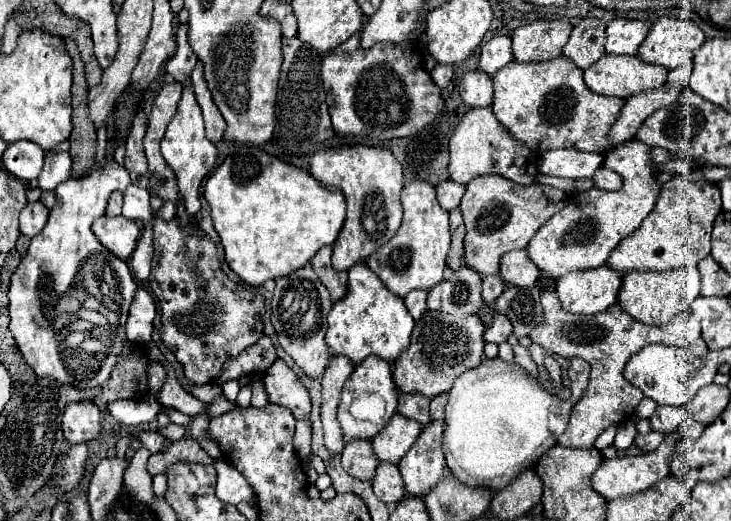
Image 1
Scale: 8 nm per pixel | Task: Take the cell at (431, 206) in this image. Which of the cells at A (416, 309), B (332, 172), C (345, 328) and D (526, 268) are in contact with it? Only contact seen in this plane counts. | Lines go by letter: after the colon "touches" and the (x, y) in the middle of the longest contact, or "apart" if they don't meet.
A: touches (415, 289)
B: touches (399, 225)
C: touches (381, 281)
D: apart

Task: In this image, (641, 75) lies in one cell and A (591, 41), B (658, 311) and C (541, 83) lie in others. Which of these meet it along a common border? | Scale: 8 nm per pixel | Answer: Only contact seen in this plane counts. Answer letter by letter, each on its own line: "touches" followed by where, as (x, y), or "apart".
A: touches (594, 62)
B: apart
C: touches (597, 92)

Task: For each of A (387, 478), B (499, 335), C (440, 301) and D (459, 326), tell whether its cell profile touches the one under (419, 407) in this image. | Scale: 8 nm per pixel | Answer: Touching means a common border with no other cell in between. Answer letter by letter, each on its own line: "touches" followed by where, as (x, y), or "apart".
A: apart
B: apart
C: apart
D: touches (415, 392)

